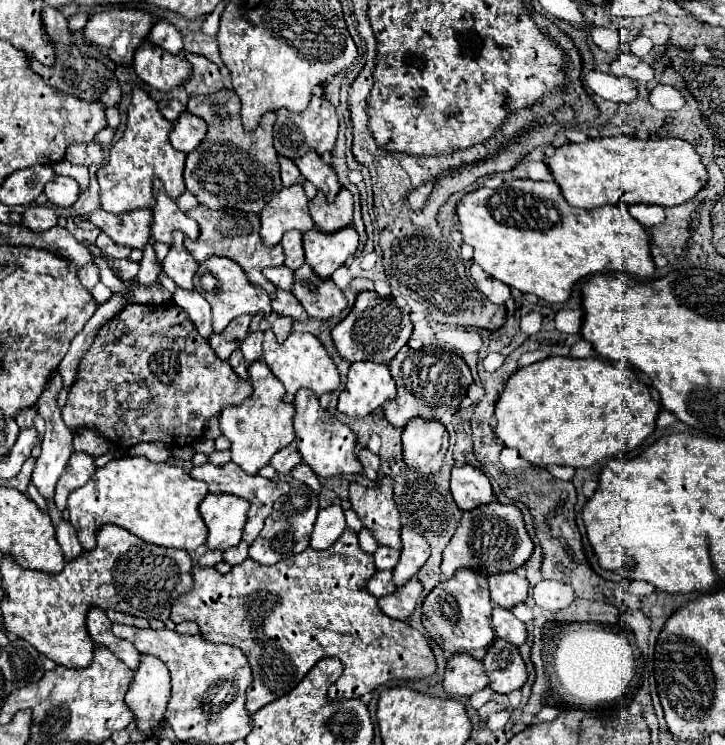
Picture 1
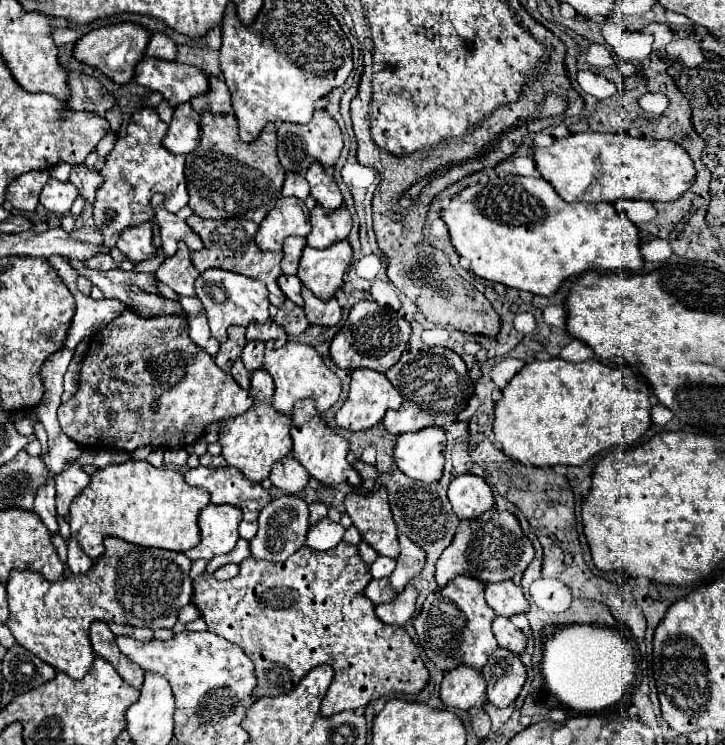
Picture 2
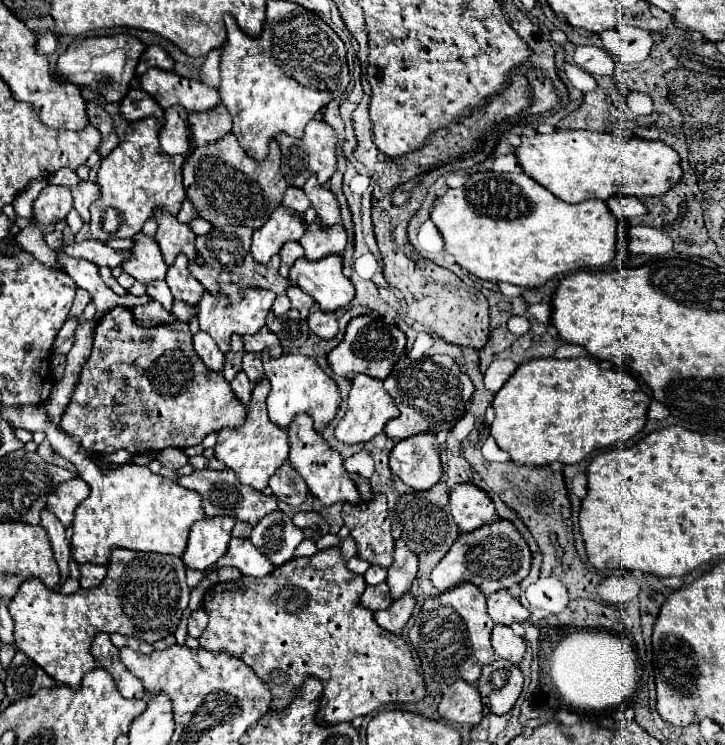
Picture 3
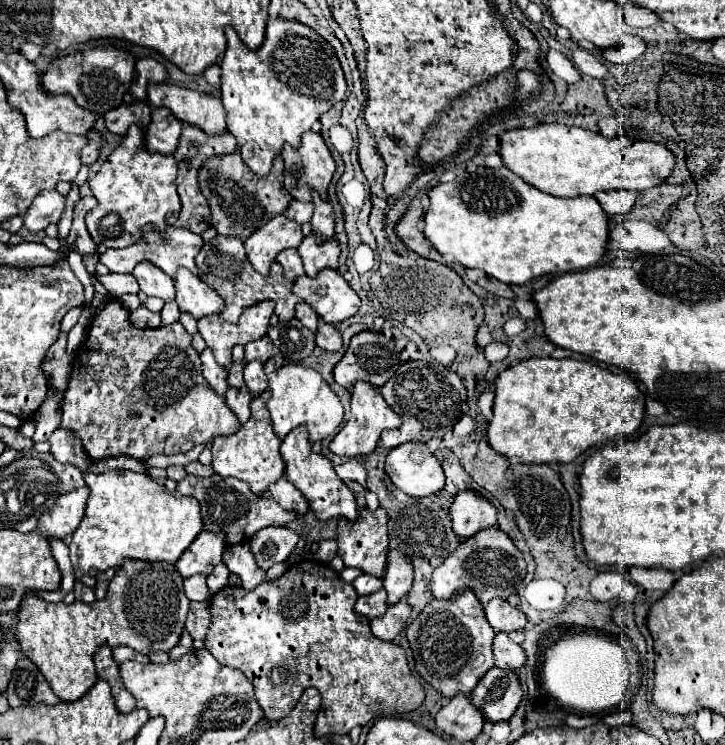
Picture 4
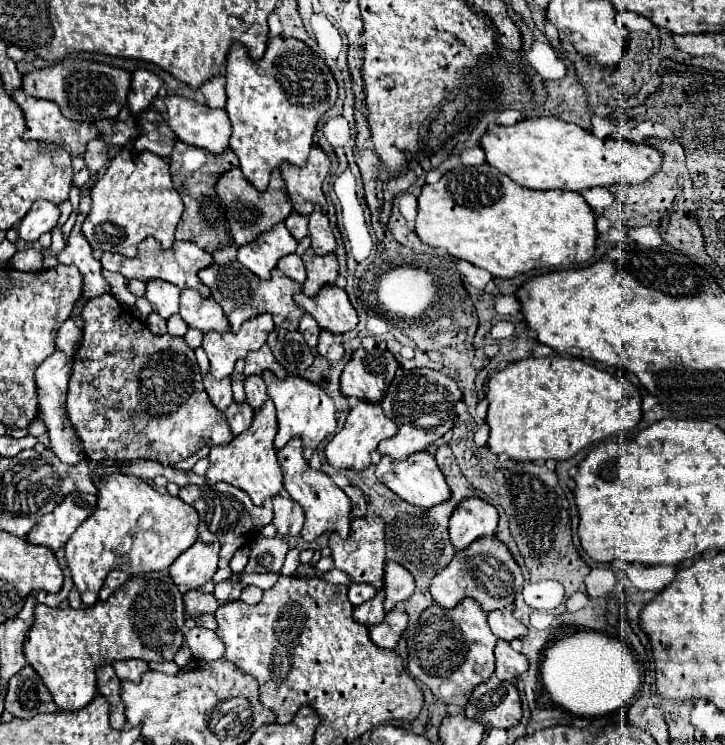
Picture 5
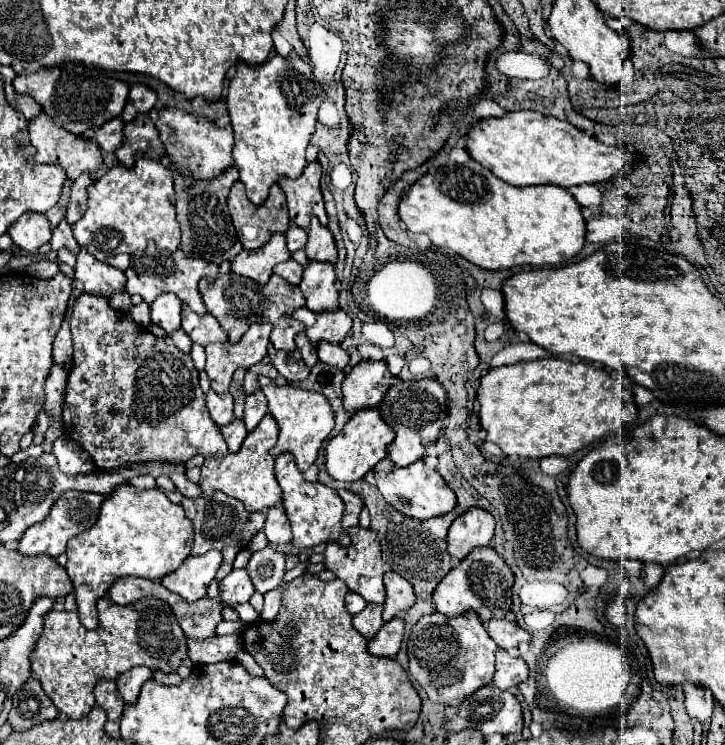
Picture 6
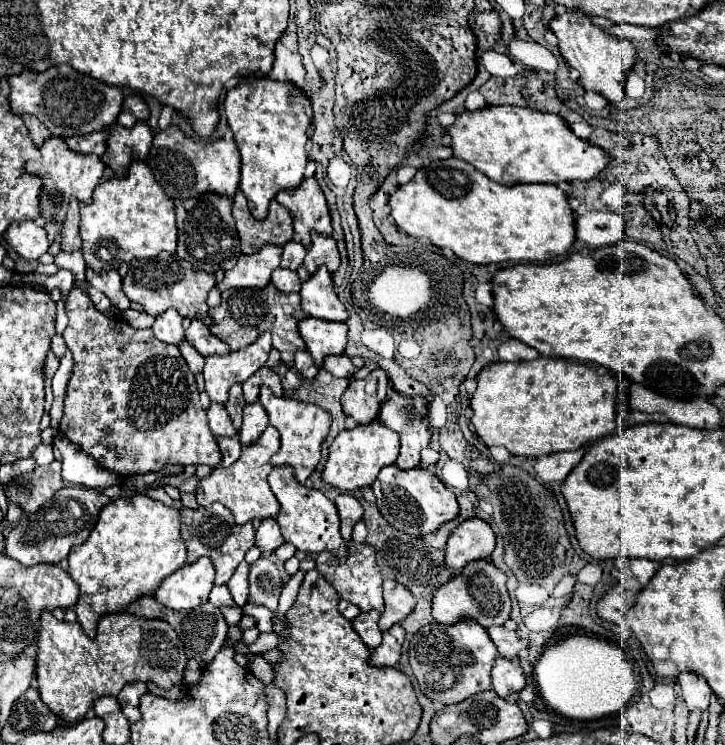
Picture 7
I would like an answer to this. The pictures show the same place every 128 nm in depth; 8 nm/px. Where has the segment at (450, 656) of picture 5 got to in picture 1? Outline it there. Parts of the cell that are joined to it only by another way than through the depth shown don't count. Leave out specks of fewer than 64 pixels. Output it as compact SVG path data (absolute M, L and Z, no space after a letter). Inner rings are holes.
M458 570L450 580L432 588L422 604L422 624L428 636L448 654L468 652L474 658L482 660L488 646L494 640L494 628L490 622L492 602L488 592L486 576L480 576L472 570Z

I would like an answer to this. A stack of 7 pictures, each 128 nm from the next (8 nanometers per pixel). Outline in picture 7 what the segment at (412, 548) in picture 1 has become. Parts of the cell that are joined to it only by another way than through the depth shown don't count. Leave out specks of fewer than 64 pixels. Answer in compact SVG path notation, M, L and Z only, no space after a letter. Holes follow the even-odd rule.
M388 578L384 580L384 602L386 602L386 610L378 620L380 630L388 630L392 624L402 622L416 606L416 598L412 596L412 592L408 592L404 584Z

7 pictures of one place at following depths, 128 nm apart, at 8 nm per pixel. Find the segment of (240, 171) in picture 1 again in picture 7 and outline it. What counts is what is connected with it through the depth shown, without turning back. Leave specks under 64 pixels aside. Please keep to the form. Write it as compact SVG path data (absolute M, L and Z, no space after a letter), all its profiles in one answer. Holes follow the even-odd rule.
M238 188L232 204L232 216L242 242L242 254L254 254L268 242L282 246L292 240L292 214L276 200L272 200L268 216L264 220L256 220L246 206L246 196Z

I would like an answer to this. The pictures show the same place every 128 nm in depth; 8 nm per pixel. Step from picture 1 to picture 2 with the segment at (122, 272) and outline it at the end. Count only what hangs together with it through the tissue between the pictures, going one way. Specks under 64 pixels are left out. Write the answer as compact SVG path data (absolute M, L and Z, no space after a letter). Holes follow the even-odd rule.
M102 252L100 256L92 256L92 258L88 260L88 266L90 266L90 268L96 268L96 270L110 270L110 268L118 268L120 264L114 262L110 254L104 254L104 252Z

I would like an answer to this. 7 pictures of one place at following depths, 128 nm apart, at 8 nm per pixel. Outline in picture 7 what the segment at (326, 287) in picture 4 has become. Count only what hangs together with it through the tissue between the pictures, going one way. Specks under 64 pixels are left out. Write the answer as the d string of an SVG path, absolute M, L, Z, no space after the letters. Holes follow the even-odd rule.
M304 318L298 324L298 332L306 342L308 352L312 354L316 366L322 366L324 356L328 354L342 354L346 346L346 324L332 324L326 320Z

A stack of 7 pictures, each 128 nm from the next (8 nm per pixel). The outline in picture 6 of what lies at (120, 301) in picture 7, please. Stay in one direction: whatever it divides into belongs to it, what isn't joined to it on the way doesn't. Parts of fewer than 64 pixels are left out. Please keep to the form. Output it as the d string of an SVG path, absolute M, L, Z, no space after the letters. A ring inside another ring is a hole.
M80 246L74 266L74 290L70 300L76 300L76 296L82 296L84 292L110 298L120 290L124 290L124 272L96 260L84 246Z

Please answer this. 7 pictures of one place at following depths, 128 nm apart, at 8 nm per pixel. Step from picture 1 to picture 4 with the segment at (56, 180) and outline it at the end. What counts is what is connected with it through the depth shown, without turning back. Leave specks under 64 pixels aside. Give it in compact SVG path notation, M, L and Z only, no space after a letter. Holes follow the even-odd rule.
M58 190L40 192L24 214L24 226L36 234L46 230L48 224L58 224L66 208L66 198Z

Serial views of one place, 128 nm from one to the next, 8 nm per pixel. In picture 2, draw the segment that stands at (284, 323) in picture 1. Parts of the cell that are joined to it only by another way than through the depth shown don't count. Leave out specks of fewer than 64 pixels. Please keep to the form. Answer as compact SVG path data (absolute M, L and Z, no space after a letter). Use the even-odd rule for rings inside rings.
M268 320L268 322L264 322L264 324L250 324L248 328L246 328L246 340L250 342L250 340L274 340L276 342L276 346L282 346L286 340L288 340L288 336L284 334L284 330L278 326L278 324L272 324L272 320Z

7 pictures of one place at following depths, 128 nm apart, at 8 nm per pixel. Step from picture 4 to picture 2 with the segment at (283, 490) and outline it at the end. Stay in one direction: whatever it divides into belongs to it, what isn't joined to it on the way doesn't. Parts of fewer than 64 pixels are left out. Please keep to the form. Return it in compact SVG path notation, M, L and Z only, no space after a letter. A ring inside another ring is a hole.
M284 456L272 466L270 480L274 486L284 488L290 494L300 494L300 490L308 484L310 476L294 456Z

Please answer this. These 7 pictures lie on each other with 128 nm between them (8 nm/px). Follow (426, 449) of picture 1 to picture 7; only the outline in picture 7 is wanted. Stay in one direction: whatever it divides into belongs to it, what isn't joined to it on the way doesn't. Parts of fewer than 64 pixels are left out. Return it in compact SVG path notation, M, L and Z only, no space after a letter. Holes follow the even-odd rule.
M384 466L378 478L372 484L376 494L376 504L382 516L394 526L412 536L422 536L436 532L438 526L450 522L458 516L458 502L456 496L434 476L432 472L416 466L410 470L400 470L398 466Z

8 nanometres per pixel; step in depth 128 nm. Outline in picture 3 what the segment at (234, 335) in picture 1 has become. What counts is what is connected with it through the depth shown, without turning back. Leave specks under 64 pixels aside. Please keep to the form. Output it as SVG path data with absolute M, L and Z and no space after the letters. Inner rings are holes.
M232 336L232 348L224 358L224 368L222 368L222 376L232 382L232 378L236 376L236 372L242 370L242 356L244 356L244 344L242 344L242 336Z

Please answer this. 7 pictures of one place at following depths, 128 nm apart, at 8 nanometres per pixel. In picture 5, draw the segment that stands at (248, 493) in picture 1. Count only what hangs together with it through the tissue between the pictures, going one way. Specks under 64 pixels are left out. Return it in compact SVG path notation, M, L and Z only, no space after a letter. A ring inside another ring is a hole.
M218 482L214 486L196 486L196 484L188 484L184 488L180 488L180 494L178 494L184 502L192 504L198 514L200 514L200 536L198 540L202 542L214 542L218 540L222 544L222 550L220 550L220 564L218 564L218 570L212 578L214 584L218 582L224 582L230 578L232 570L228 566L230 558L234 556L234 552L246 544L250 544L258 532L272 520L272 510L264 508L264 506L256 506L252 504L252 500L248 498L248 494L240 488L234 488L230 484L224 484L224 482Z

